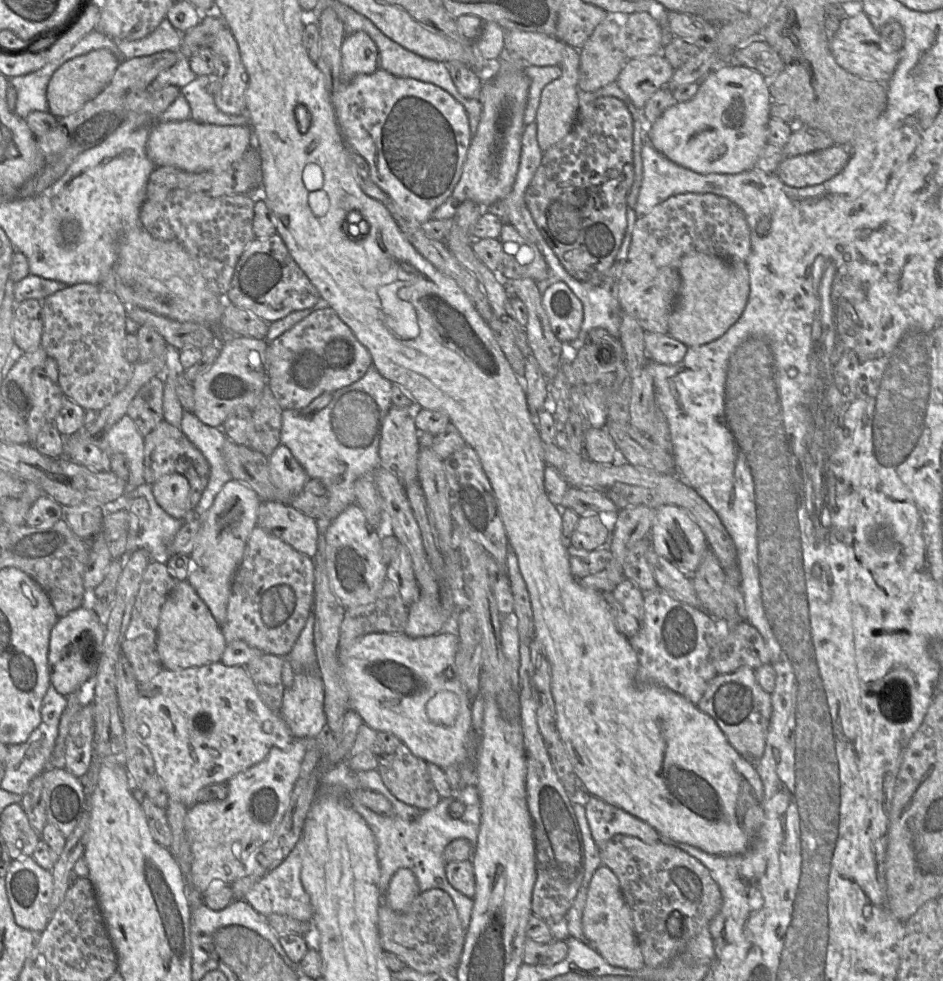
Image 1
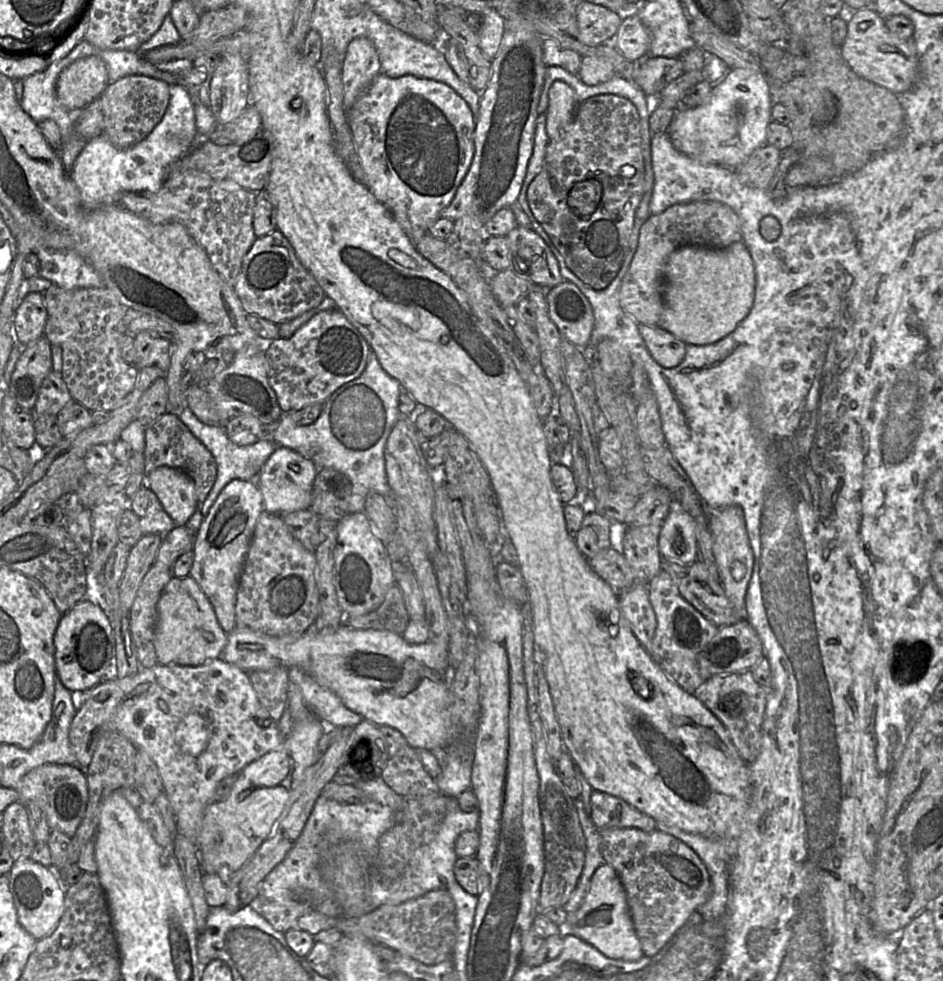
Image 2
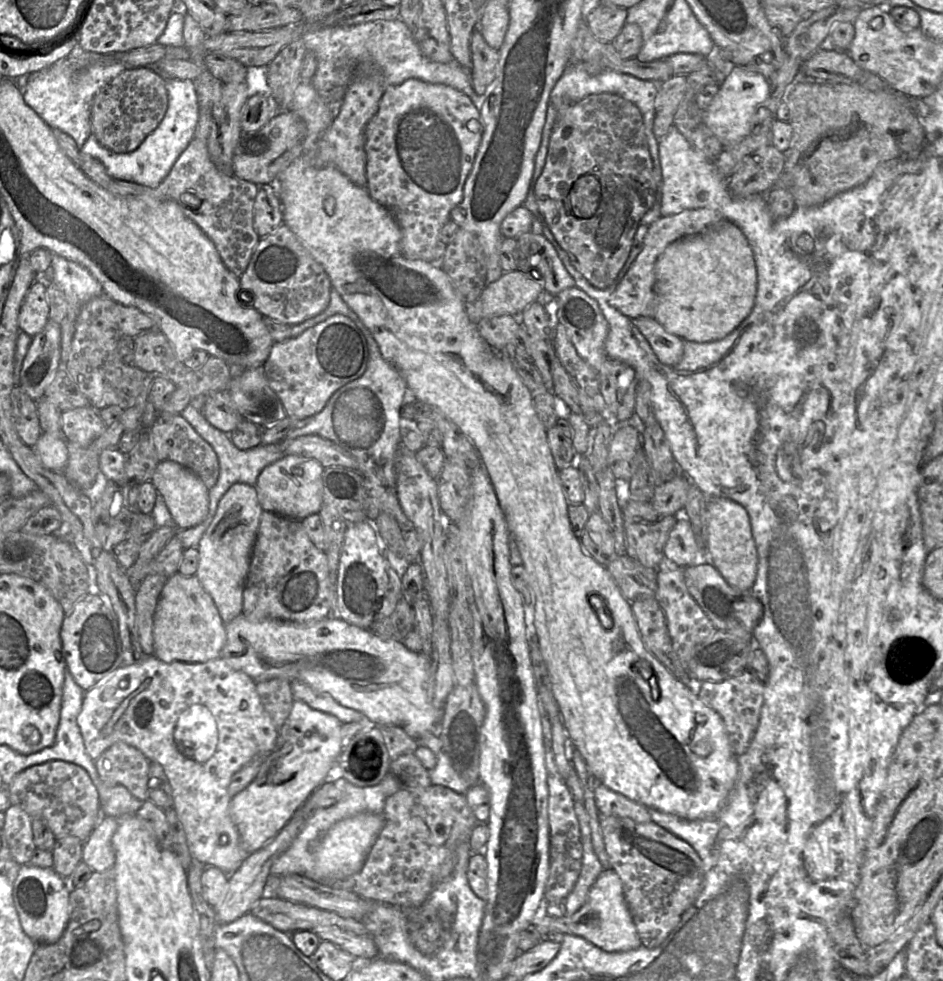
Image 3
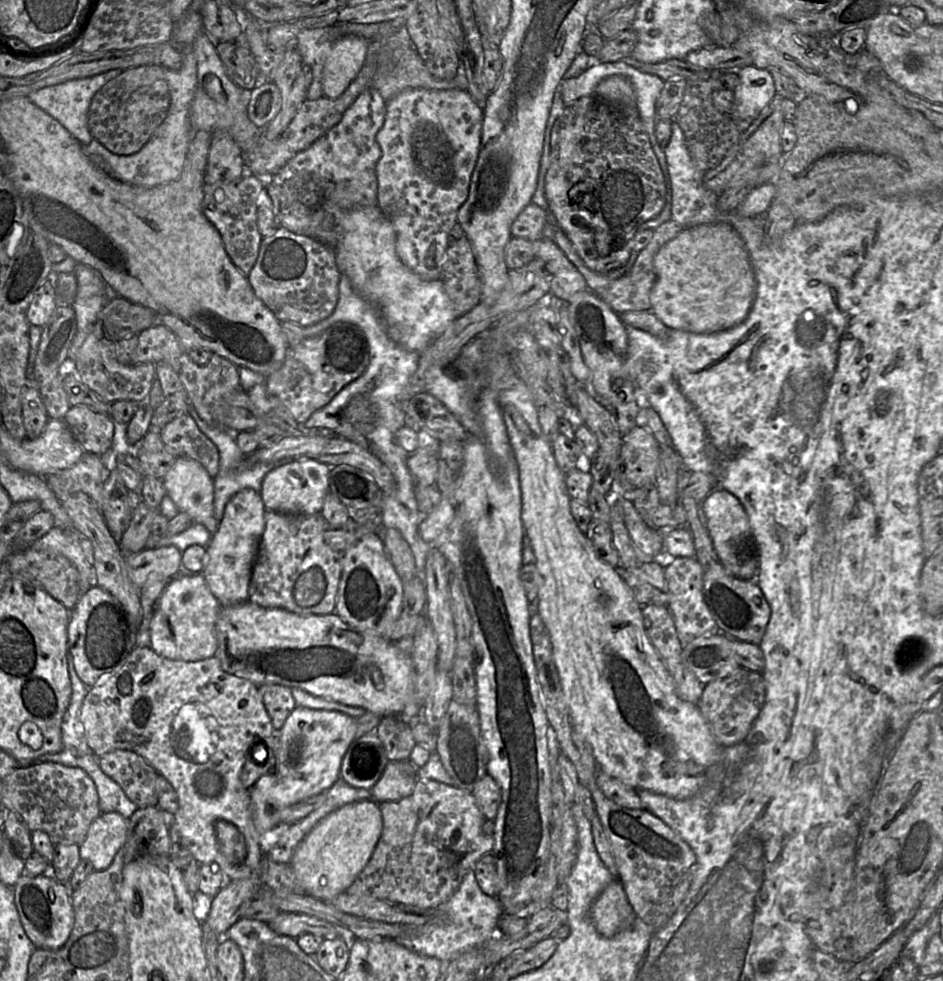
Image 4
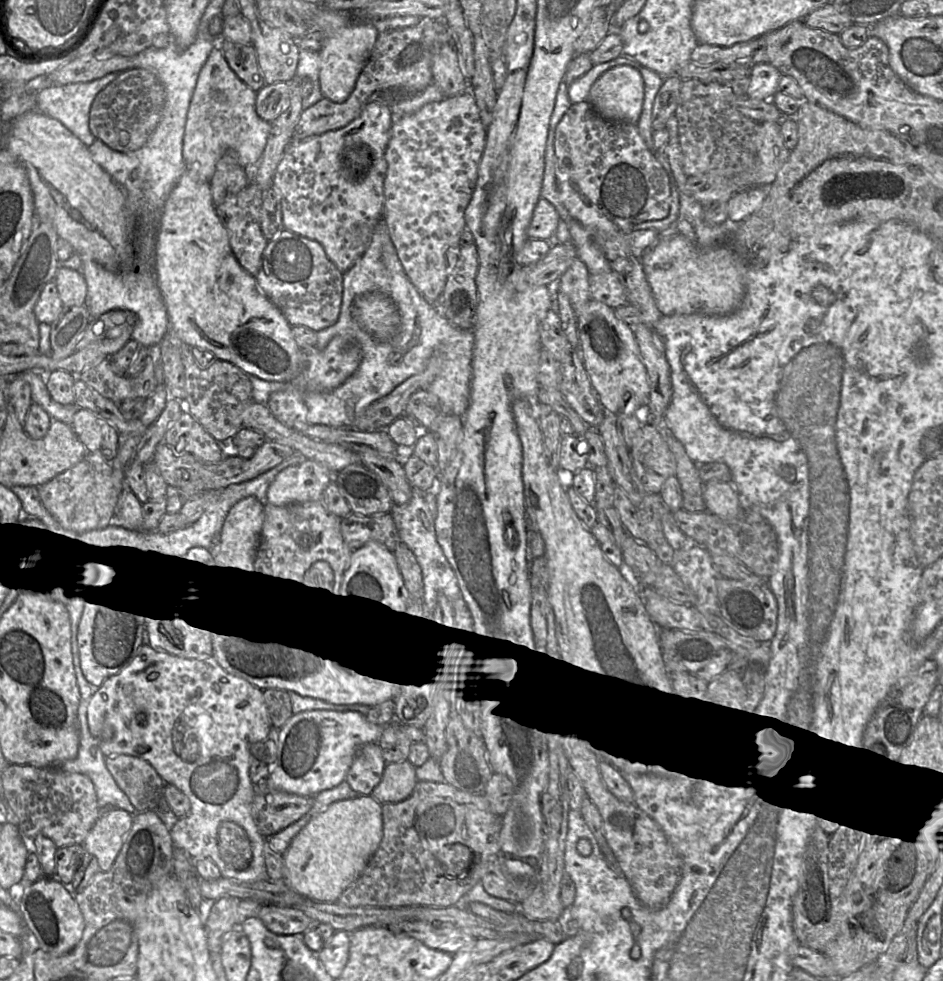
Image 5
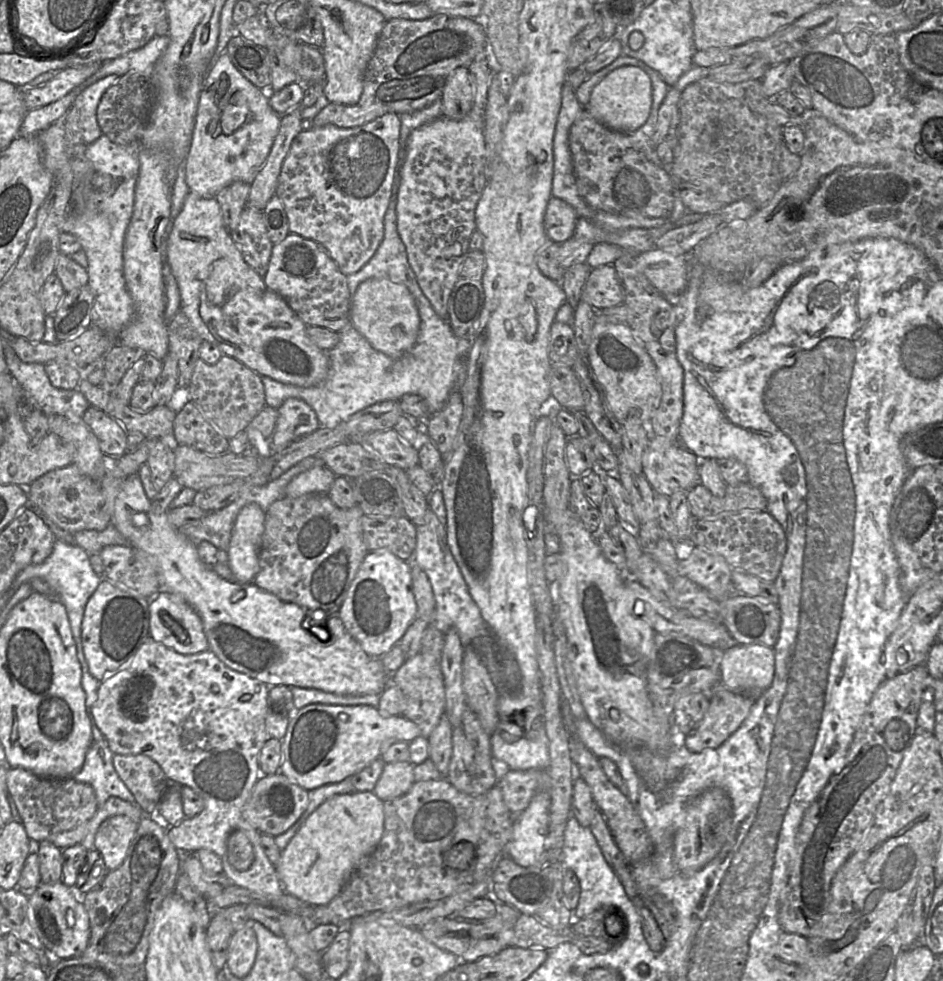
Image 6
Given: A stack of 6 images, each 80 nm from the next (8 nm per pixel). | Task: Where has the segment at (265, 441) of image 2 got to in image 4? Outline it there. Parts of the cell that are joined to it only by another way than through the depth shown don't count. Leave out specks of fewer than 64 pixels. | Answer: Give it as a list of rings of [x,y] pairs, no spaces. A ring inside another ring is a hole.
[[[189,404],[186,412],[195,420],[199,429],[216,445],[219,451],[219,472],[214,479],[214,516],[216,517],[218,522],[223,516],[225,504],[230,498],[230,495],[236,489],[244,485],[255,487],[259,484],[262,476],[266,475],[269,471],[280,465],[294,461],[294,459],[292,458],[284,458],[281,461],[275,463],[257,463],[250,467],[243,467],[241,466],[241,464],[246,456],[242,453],[242,451],[236,444],[235,438],[232,436],[233,434],[229,434],[226,430],[222,430],[207,424],[198,415],[197,411]]]

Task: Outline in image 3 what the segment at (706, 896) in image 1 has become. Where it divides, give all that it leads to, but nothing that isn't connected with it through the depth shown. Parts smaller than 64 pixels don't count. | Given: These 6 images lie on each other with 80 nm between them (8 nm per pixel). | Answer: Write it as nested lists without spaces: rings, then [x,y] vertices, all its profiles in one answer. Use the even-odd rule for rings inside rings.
[[[600,813],[598,818],[611,868],[622,881],[625,900],[642,945],[658,947],[701,893],[702,861],[687,842],[654,822],[637,823],[630,818]]]

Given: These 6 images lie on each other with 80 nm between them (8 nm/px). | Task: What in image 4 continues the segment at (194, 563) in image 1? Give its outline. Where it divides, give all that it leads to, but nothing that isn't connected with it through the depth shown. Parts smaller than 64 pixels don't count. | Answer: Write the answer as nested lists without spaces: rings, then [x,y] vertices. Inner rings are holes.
[[[249,488],[237,492],[226,504],[223,518],[206,546],[206,561],[201,574],[221,607],[237,605],[248,600],[252,570],[264,531],[264,515],[265,506],[259,493]]]

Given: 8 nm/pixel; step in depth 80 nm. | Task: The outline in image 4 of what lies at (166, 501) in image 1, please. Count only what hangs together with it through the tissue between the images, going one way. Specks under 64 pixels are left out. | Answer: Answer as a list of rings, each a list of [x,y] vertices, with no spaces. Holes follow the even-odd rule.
[[[178,458],[163,478],[167,495],[180,512],[187,513],[193,523],[203,524],[210,533],[218,528],[214,517],[214,483],[205,467],[190,458]]]

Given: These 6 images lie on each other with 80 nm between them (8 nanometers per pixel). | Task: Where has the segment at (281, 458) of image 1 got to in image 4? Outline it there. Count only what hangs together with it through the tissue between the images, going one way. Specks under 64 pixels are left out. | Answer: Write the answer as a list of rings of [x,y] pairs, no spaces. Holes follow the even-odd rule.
[[[299,459],[272,469],[263,479],[260,496],[267,510],[286,514],[320,513],[332,467],[314,459]]]

